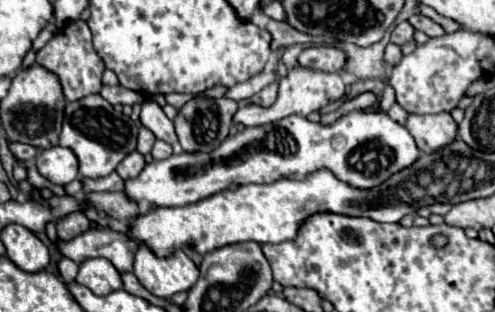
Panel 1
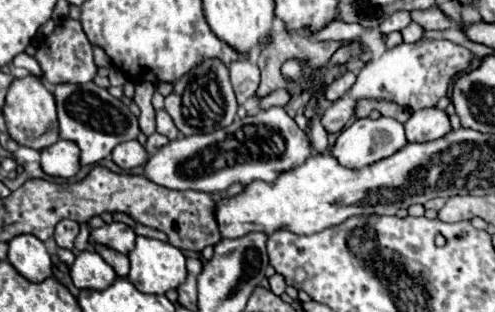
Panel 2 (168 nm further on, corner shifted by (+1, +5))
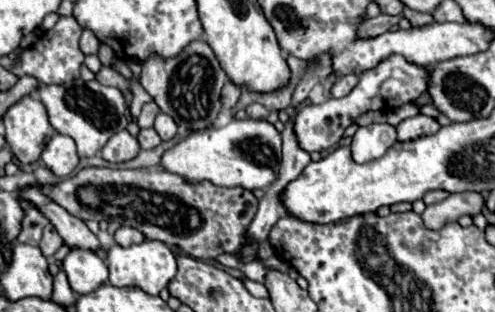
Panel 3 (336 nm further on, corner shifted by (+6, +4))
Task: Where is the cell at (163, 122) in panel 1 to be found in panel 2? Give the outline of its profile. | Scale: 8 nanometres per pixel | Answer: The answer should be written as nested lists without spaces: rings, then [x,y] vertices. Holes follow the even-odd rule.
[[[157,110],[157,132],[167,136],[169,140],[179,138],[179,130],[177,130],[173,118],[165,110]]]

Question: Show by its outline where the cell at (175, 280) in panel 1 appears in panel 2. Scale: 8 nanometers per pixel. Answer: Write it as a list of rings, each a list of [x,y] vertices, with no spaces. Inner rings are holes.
[[[137,236],[135,250],[129,252],[129,262],[131,262],[131,270],[127,274],[127,280],[133,282],[137,286],[137,290],[141,290],[145,294],[165,294],[167,290],[183,284],[187,278],[183,252],[161,240]]]

